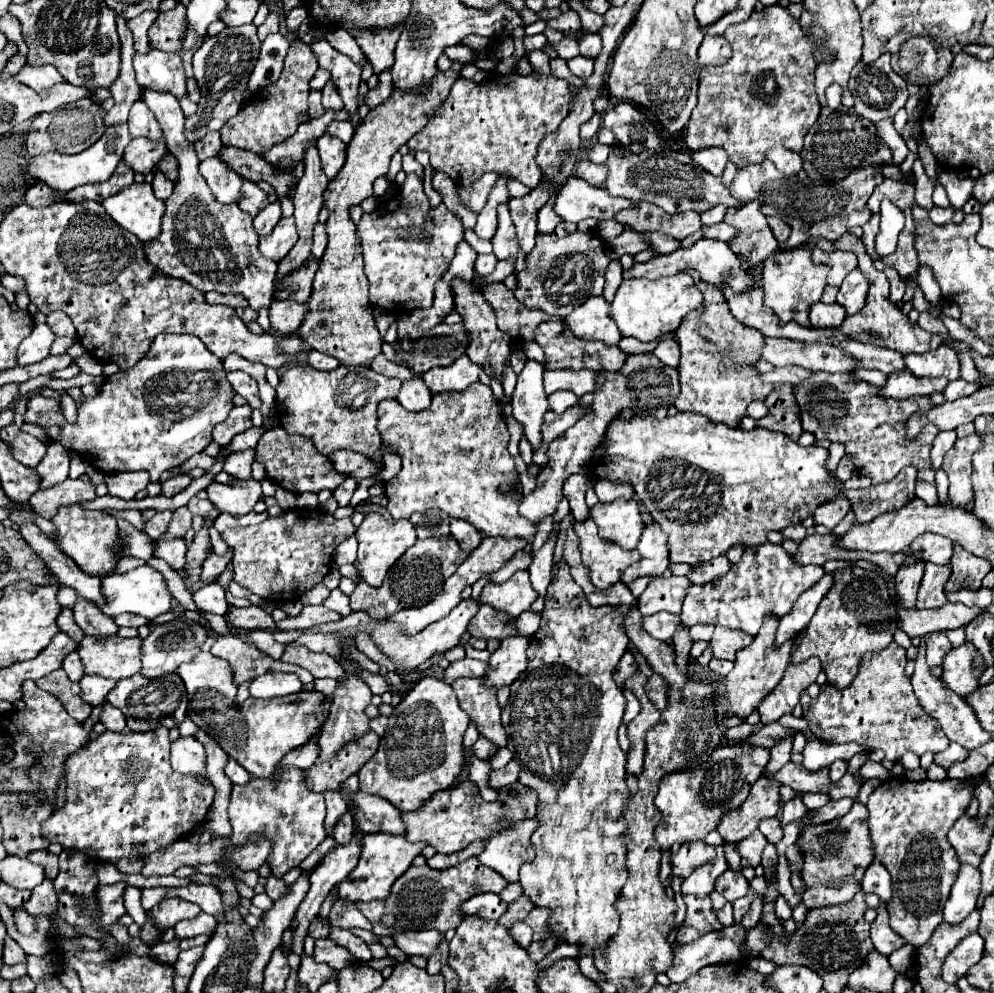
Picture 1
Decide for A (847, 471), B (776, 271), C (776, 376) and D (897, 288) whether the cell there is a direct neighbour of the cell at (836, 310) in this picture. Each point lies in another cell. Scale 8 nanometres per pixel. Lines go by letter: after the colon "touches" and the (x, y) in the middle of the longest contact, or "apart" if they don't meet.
A: apart
B: touches (808, 312)
C: apart
D: apart

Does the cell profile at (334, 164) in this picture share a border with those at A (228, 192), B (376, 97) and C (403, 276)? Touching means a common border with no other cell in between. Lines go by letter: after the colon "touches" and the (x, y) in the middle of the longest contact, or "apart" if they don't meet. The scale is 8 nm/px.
A: apart
B: apart
C: apart

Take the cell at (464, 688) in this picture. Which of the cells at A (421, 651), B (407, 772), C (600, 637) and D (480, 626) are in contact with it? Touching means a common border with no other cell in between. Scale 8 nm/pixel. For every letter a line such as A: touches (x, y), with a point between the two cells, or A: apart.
A: apart
B: touches (458, 702)
C: touches (503, 727)
D: apart

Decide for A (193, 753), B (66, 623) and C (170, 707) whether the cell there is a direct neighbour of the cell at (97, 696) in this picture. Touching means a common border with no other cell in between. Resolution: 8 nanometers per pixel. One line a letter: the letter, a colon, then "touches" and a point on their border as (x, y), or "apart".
A: apart
B: apart
C: touches (110, 691)

